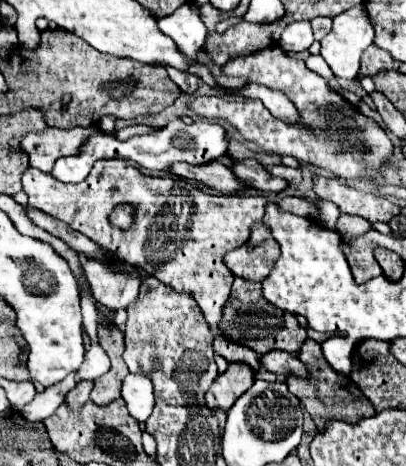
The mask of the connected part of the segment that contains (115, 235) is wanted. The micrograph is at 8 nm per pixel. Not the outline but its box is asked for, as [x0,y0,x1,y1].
[22,159,266,371]

